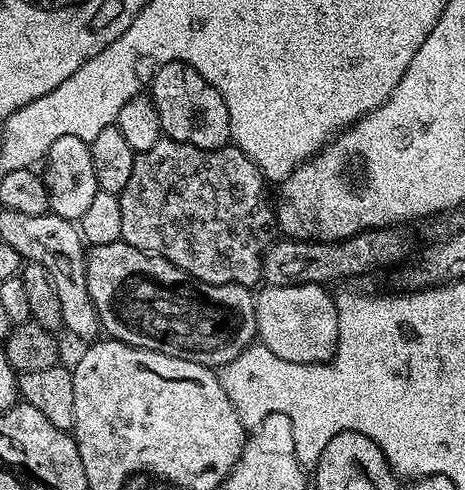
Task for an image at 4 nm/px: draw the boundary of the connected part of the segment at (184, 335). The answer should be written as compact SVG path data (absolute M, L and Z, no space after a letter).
M121 241L91 246L87 250L86 280L90 300L98 314L99 328L109 338L118 339L121 343L220 369L255 342L258 333L255 292L244 285L205 283L184 273L184 269L172 265L164 257L149 255L147 251Z

